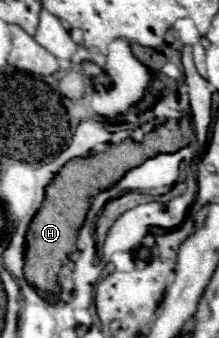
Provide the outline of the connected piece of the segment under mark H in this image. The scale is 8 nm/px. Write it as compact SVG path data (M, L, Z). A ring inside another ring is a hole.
M182 116L176 122L176 130L174 130L174 124L166 124L166 126L172 130L168 130L168 128L156 130L154 128L142 142L124 140L120 144L108 146L104 152L98 152L98 154L88 156L88 158L76 158L76 160L70 160L68 164L62 166L62 170L56 174L54 182L46 188L46 200L44 200L42 208L36 212L34 220L30 222L30 228L26 234L24 276L32 288L36 288L40 292L56 292L58 290L56 274L62 268L62 264L66 262L68 254L76 252L78 230L84 222L90 200L98 192L116 184L116 180L120 180L120 176L124 176L124 172L128 172L128 168L140 166L150 156L160 154L160 152L176 152L184 144L194 142L194 132L190 128L188 116ZM154 136L156 136L156 152L154 152L154 144L152 144Z

